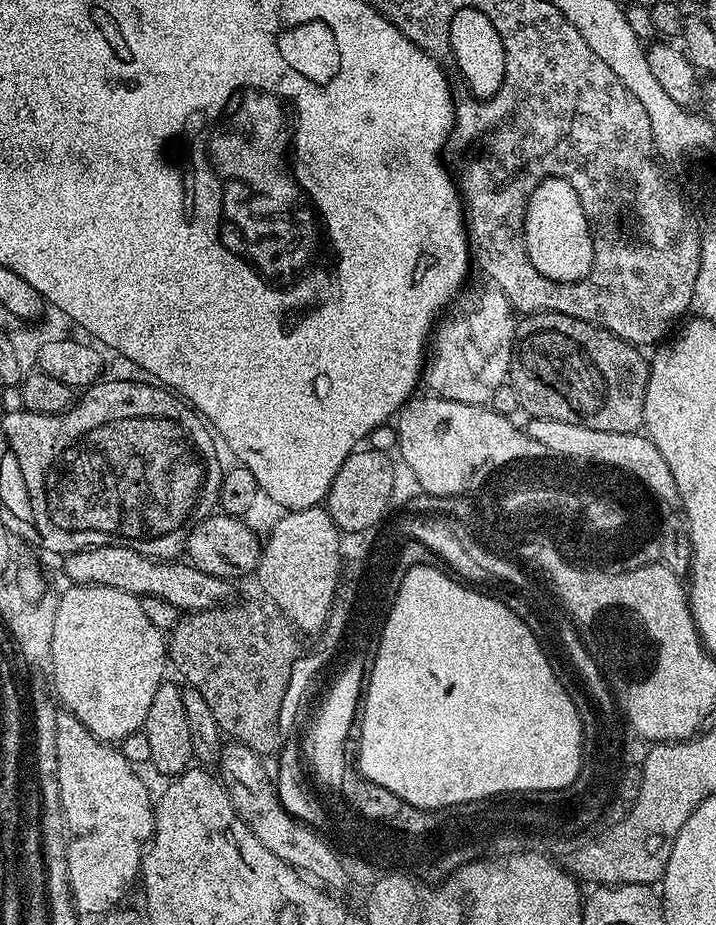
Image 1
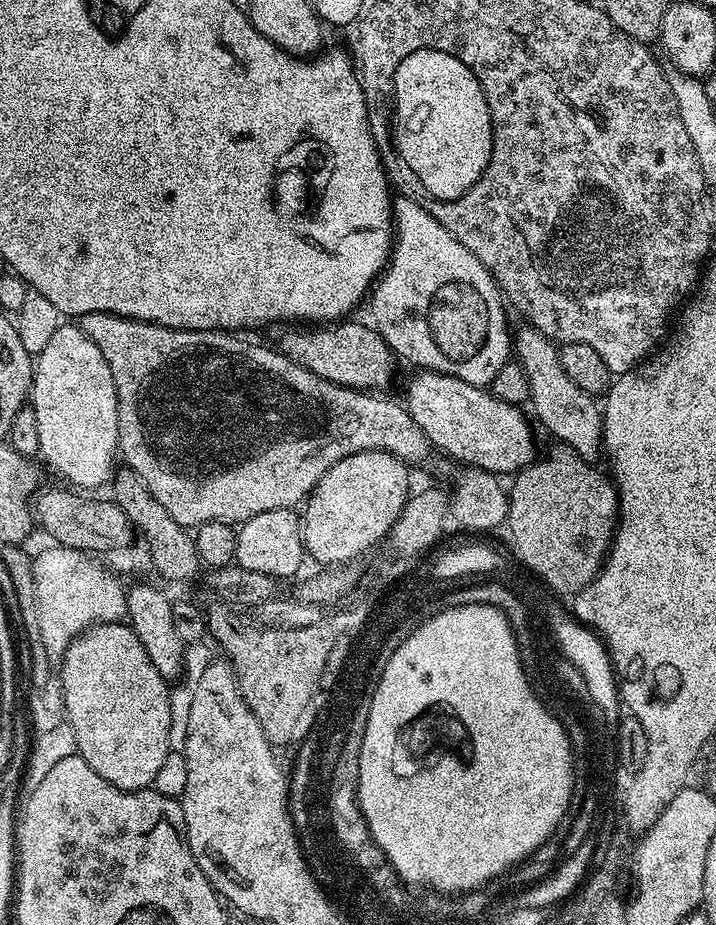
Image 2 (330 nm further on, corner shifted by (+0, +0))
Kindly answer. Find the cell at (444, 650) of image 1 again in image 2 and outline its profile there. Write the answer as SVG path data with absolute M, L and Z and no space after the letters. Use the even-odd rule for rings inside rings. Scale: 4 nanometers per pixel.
M453 604L451 608L443 608L418 625L402 646L390 654L390 662L386 662L386 670L382 670L378 690L374 690L374 698L370 702L370 714L361 744L357 790L361 812L369 824L374 844L384 852L405 885L421 884L421 889L433 893L465 894L503 877L517 867L519 860L538 851L563 825L564 817L573 807L573 775L572 746L565 726L559 719L550 716L545 701L534 691L521 663L513 628L501 609L490 604Z

